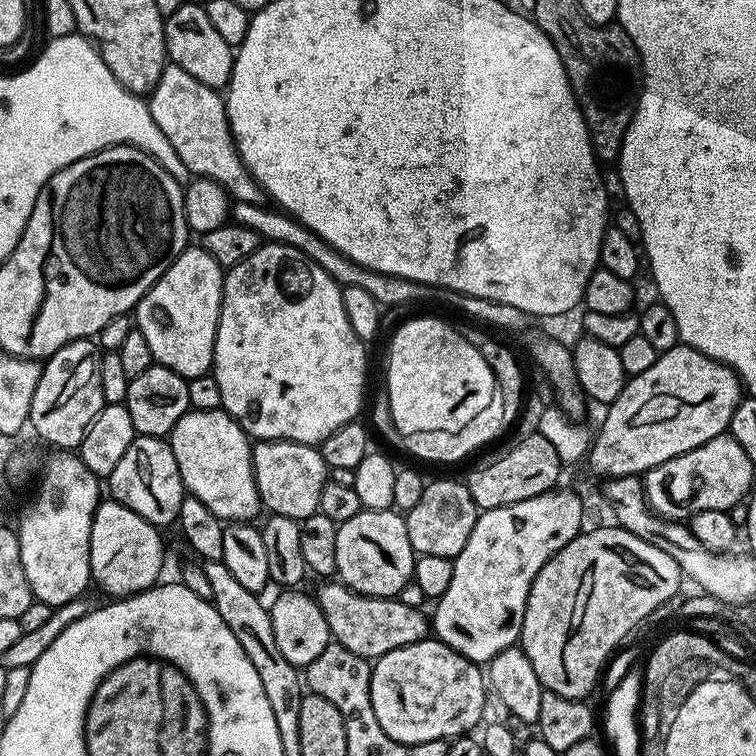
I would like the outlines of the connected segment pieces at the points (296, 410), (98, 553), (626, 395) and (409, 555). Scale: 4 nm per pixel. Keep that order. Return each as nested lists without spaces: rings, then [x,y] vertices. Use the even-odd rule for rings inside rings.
[[[261,243],[250,258],[238,262],[234,267],[227,269],[224,274],[224,289],[220,303],[220,317],[218,330],[214,342],[214,354],[210,375],[218,382],[218,390],[222,393],[222,407],[230,413],[243,427],[253,441],[257,440],[293,440],[299,444],[318,446],[334,430],[346,426],[351,420],[361,414],[360,407],[364,404],[364,383],[368,380],[368,352],[365,341],[354,334],[354,326],[350,326],[350,318],[346,318],[346,306],[342,306],[342,288],[314,261],[300,252],[294,246],[278,243]]]
[[[101,499],[90,530],[92,584],[109,592],[112,598],[133,596],[153,587],[161,579],[160,571],[164,568],[164,540],[160,532],[157,525],[146,522],[134,510],[114,499]]]
[[[675,344],[670,350],[657,355],[654,366],[642,374],[631,377],[625,383],[622,394],[607,405],[600,433],[591,441],[586,455],[588,468],[596,476],[640,476],[678,454],[686,454],[710,438],[725,435],[729,431],[732,415],[742,399],[740,377],[722,362],[711,360],[706,354],[694,350],[689,344]]]
[[[361,510],[350,518],[350,522],[338,525],[338,547],[334,550],[336,559],[336,576],[339,583],[352,588],[359,596],[391,596],[399,597],[402,586],[406,586],[412,578],[417,552],[410,546],[410,534],[406,530],[406,519],[396,510]]]

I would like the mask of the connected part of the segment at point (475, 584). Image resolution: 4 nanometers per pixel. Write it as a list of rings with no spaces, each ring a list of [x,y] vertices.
[[[564,486],[534,498],[526,498],[526,502],[514,502],[510,506],[481,511],[477,515],[474,530],[470,530],[470,538],[466,538],[466,546],[462,546],[460,553],[452,560],[450,586],[446,586],[442,595],[435,597],[436,609],[430,612],[430,628],[435,639],[481,666],[502,654],[502,650],[513,647],[520,639],[526,598],[538,570],[542,570],[546,561],[562,550],[562,546],[580,535],[585,527],[583,524],[584,504],[574,493],[567,492]]]

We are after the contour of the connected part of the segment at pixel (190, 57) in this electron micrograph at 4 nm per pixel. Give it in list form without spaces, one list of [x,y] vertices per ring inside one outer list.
[[[186,2],[174,10],[174,14],[166,17],[164,22],[164,41],[168,51],[167,59],[173,64],[182,66],[186,74],[191,74],[202,82],[202,86],[210,86],[217,90],[227,89],[232,77],[232,67],[236,61],[234,49],[226,46],[225,40],[210,26],[210,17],[206,15],[203,3]]]

